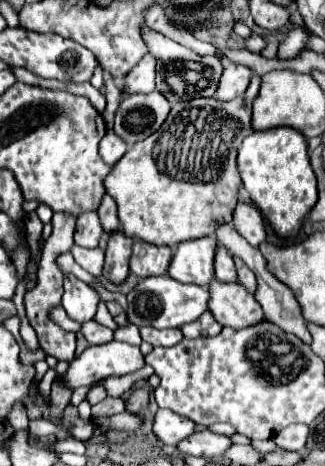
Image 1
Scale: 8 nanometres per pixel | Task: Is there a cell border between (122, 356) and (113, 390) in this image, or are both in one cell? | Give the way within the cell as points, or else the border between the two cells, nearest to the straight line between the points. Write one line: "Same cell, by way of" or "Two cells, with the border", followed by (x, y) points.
Two cells, with the border (104, 381), (105, 378), (111, 376), (124, 376), (142, 370), (147, 364)

